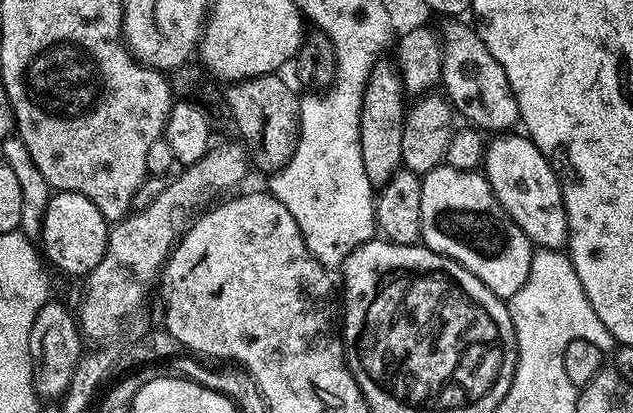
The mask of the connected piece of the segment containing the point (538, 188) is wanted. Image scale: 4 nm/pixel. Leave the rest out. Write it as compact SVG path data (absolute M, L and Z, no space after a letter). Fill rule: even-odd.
M499 135L487 146L485 176L503 209L521 227L521 231L539 249L562 250L568 244L567 212L563 202L563 186L553 167L541 155L530 137Z

